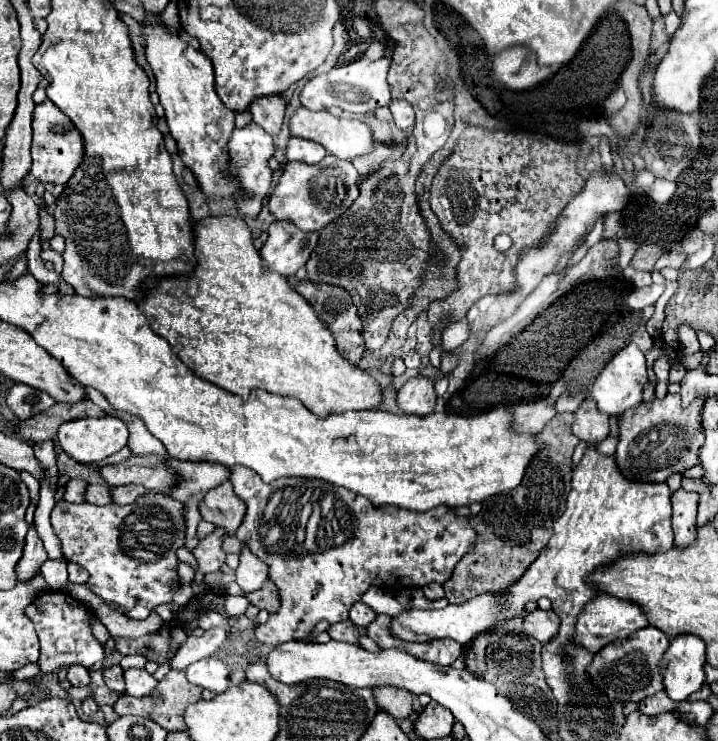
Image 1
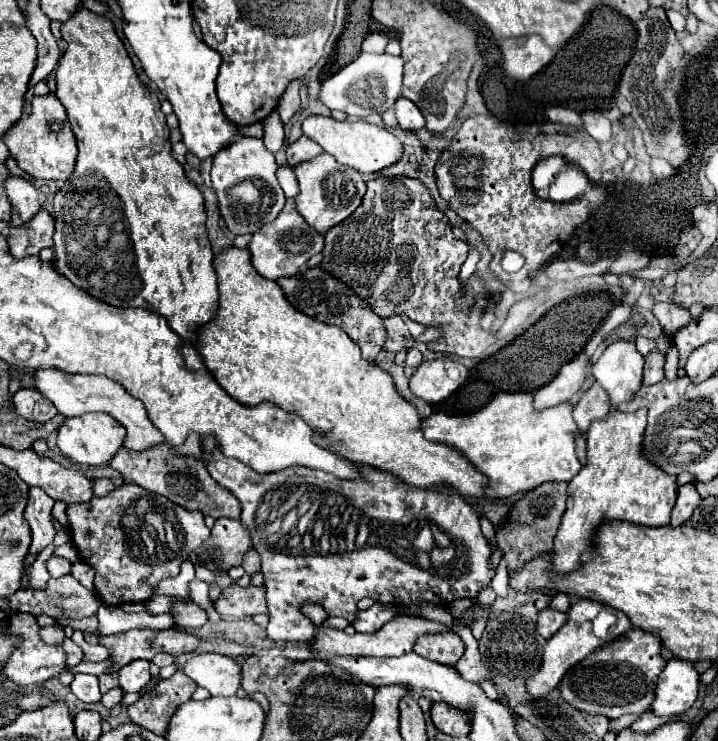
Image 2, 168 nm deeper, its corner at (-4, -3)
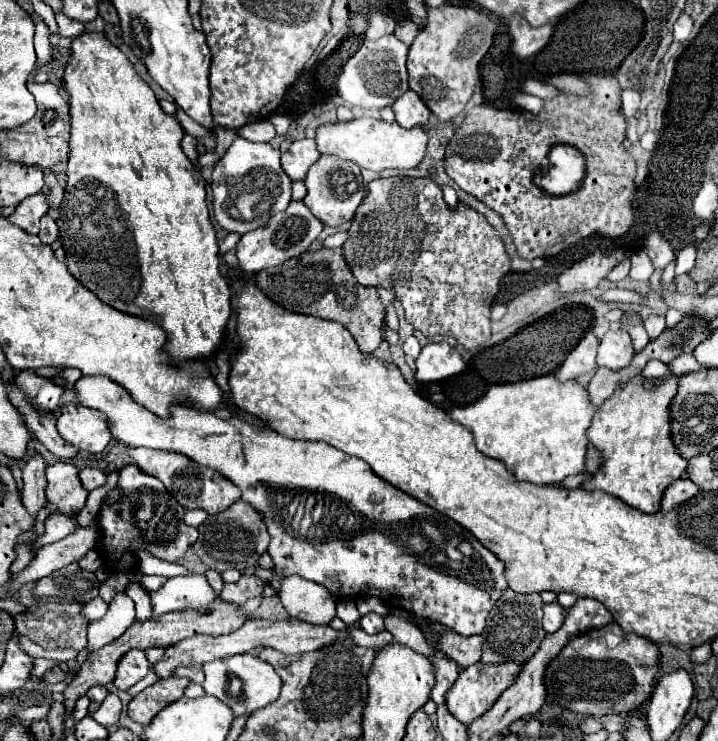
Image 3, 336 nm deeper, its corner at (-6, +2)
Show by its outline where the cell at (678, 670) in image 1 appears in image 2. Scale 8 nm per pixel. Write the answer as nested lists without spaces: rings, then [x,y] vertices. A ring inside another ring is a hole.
[[[670,659],[658,677],[650,711],[658,717],[686,713],[698,695],[698,671],[690,661]]]

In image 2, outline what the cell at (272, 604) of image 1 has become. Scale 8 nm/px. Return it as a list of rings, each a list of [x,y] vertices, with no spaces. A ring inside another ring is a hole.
[[[230,585],[228,589],[222,589],[220,599],[214,603],[214,609],[222,617],[246,617],[246,615],[256,615],[256,613],[266,613],[266,597],[264,597],[264,587],[240,587],[240,585]]]

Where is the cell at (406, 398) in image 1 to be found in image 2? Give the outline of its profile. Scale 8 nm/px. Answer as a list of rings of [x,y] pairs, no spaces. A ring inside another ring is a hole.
[[[450,357],[432,359],[416,367],[414,375],[410,377],[410,389],[416,397],[432,405],[452,395],[466,381],[466,377],[468,369],[462,363]]]

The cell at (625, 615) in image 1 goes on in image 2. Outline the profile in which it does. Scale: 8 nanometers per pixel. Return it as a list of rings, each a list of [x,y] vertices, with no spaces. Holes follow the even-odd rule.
[[[578,599],[578,601],[574,601],[572,607],[570,607],[570,611],[568,611],[568,621],[564,623],[564,627],[562,627],[558,633],[554,633],[554,635],[546,641],[544,651],[542,651],[542,657],[540,657],[540,667],[538,667],[536,675],[532,675],[530,679],[526,679],[526,691],[528,691],[528,695],[530,695],[532,699],[544,699],[554,687],[558,687],[562,675],[564,675],[574,663],[586,659],[586,655],[590,655],[594,649],[598,649],[600,645],[606,643],[604,639],[596,637],[594,631],[592,631],[592,621],[596,619],[596,615],[598,615],[600,611],[610,611],[610,613],[614,613],[616,619],[618,619],[618,621],[612,625],[612,631],[610,631],[612,637],[618,637],[618,635],[626,633],[628,629],[632,629],[632,625],[628,623],[628,619],[626,619],[620,611],[614,611],[614,609],[610,609],[610,607],[602,605],[602,603],[594,603],[594,601],[588,601],[588,599]]]

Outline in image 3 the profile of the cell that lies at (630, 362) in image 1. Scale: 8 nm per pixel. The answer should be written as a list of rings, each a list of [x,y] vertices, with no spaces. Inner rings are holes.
[[[616,330],[616,332],[606,332],[604,338],[600,340],[598,348],[598,366],[606,366],[608,370],[622,370],[630,364],[634,358],[636,350],[632,346],[632,340],[628,332]]]

